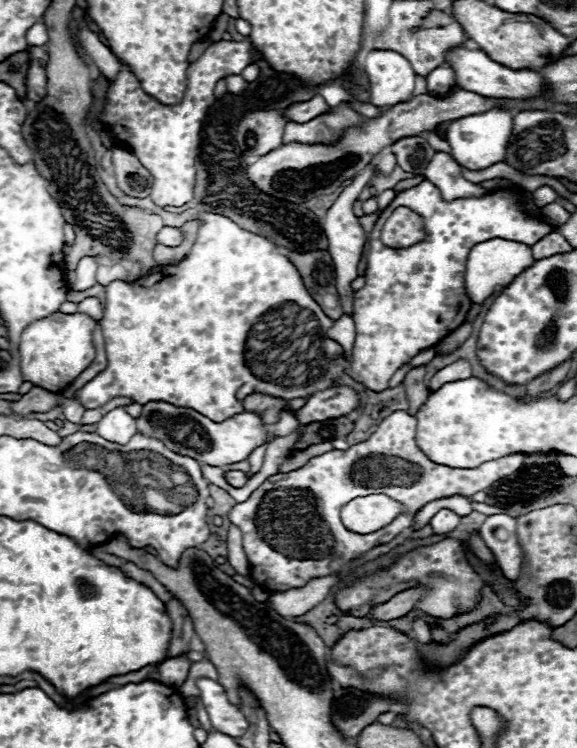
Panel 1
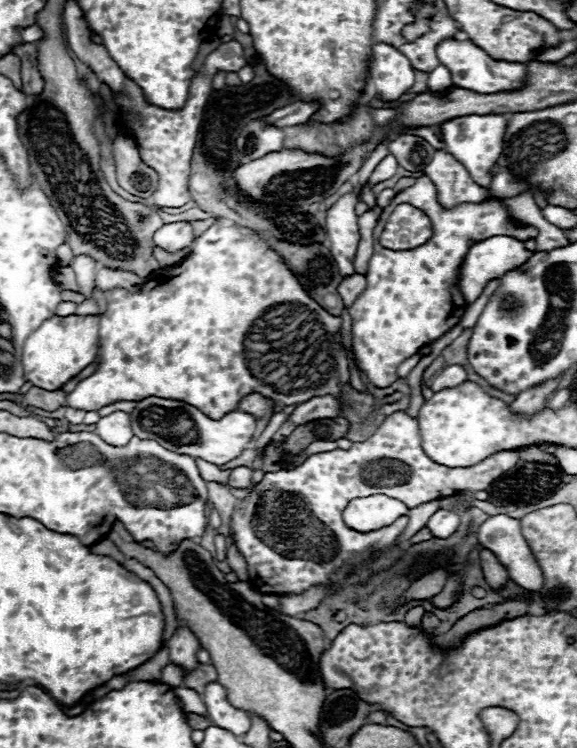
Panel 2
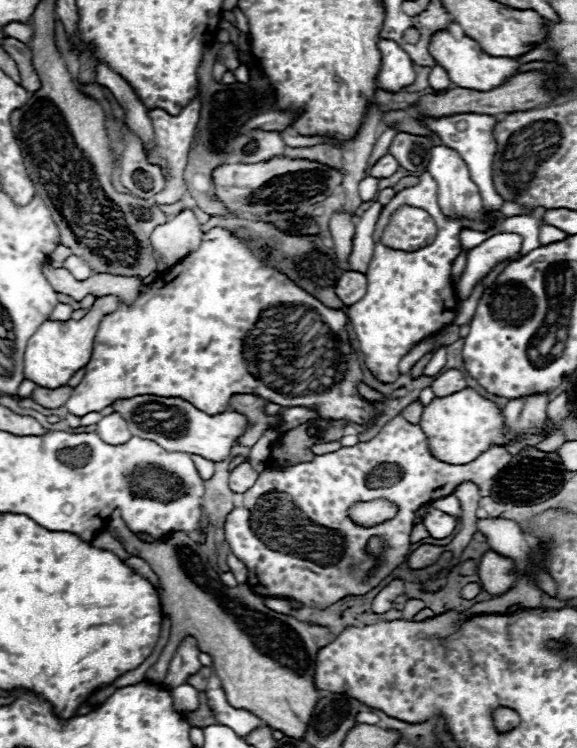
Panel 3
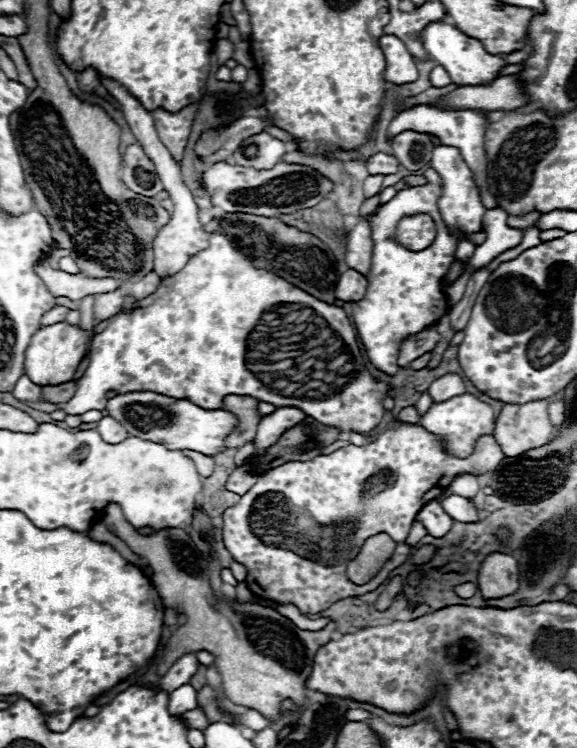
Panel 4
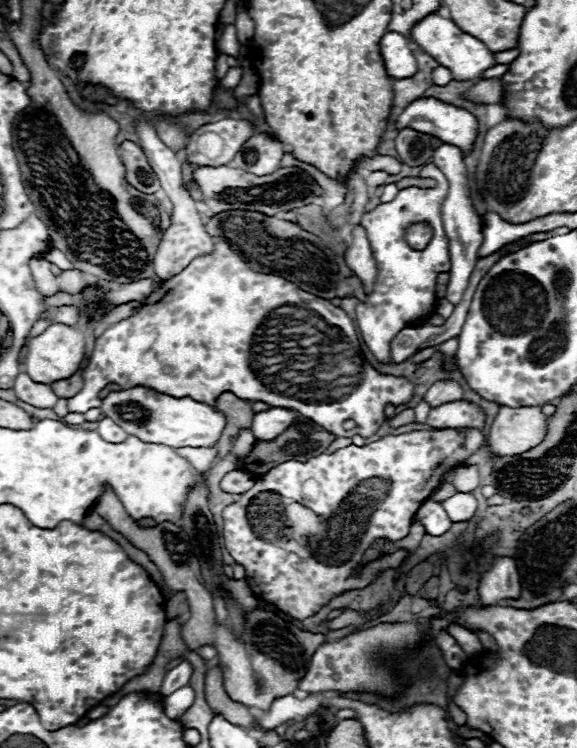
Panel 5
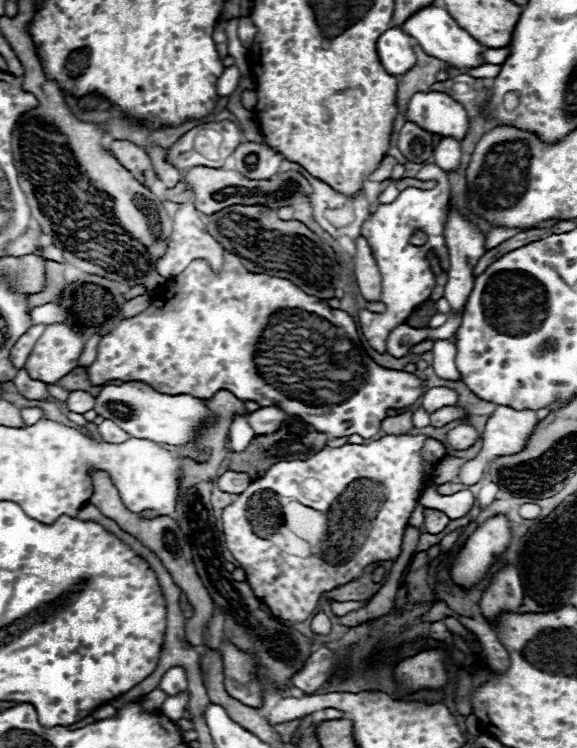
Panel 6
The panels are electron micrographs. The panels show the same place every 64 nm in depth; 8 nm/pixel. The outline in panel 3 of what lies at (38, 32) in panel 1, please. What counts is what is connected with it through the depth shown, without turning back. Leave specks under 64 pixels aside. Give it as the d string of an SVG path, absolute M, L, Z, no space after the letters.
M10 22L2 28L2 32L6 36L14 36L16 40L22 40L22 42L28 42L32 38L32 26L30 24L22 24L22 22Z

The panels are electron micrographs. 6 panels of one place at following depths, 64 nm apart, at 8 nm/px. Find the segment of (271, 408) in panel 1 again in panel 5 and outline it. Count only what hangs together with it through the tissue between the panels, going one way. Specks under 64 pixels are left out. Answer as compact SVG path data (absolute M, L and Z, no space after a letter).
M224 392L216 398L214 410L222 412L226 416L226 426L220 434L220 440L214 444L218 450L218 458L224 458L232 450L232 442L234 442L238 428L240 426L252 426L254 412L252 412L248 400L240 400L238 396L234 396L230 392Z

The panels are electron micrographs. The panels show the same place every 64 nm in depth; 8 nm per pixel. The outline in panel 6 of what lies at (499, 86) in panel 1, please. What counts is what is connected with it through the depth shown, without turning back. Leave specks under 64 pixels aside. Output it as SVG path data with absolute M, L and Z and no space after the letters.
M430 4L430 6L424 6L420 8L418 12L414 12L402 26L400 26L404 32L410 32L412 38L418 40L418 44L422 46L422 50L434 58L440 58L442 62L450 62L452 66L456 68L472 68L472 66L480 66L484 64L480 60L480 52L482 52L482 44L478 44L466 30L462 30L454 18L440 6L436 4Z

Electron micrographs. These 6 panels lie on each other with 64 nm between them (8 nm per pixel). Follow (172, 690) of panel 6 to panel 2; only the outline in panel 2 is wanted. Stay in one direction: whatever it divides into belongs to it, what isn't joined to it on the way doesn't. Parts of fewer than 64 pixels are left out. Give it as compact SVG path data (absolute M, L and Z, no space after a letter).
M180 628L168 642L170 648L170 662L182 668L182 672L192 672L198 668L198 658L196 652L200 650L198 638L188 630Z

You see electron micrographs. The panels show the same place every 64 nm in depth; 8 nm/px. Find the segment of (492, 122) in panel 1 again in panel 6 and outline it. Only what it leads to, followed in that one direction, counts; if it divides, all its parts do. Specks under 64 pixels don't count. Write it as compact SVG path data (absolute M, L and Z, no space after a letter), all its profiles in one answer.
M416 92L408 102L408 120L422 124L428 132L440 136L454 136L462 140L468 128L468 116L460 102L444 92Z

